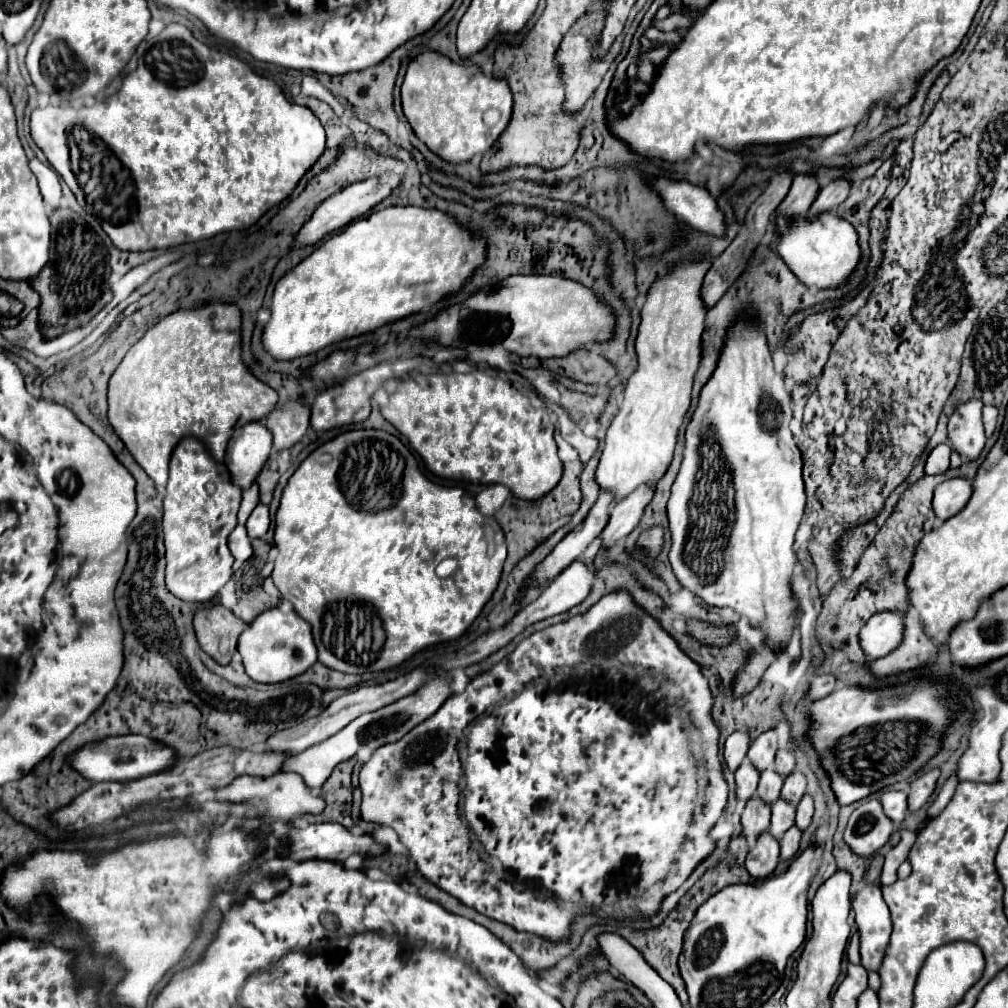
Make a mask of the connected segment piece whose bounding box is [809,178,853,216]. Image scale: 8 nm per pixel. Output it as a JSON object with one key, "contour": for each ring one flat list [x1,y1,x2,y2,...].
{"contour":[[837,178,837,180,833,180,831,184,823,186,823,188,821,188,821,194,817,196,817,202,815,202,815,204,811,206,811,210,809,210,809,216,837,208,837,206,849,196,851,186,853,186,853,182,847,180,847,178]]}

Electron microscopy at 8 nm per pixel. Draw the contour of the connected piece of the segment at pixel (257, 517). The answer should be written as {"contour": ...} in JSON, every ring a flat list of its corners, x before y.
{"contour":[[257,504,257,508,251,512,249,520,247,520,247,532,249,532,249,538,263,538,267,532,269,532,269,506,267,504]]}

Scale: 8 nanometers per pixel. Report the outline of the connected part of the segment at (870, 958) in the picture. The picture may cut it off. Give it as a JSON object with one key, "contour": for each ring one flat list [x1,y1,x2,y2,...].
{"contour":[[867,884,853,898,855,922,860,936,860,964,877,972,885,955,891,936,891,916,879,884]]}

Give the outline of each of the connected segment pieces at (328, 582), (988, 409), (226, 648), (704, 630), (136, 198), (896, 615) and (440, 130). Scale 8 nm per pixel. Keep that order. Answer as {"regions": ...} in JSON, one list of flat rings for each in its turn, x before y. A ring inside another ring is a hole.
{"regions":[[[349,430,349,432,343,432,343,434,339,434,339,436,335,436,333,440,329,440,329,442,325,442,323,446,319,446,317,450,313,450,303,462,301,462,301,466,295,470,295,474,289,478,289,482,287,482,287,486,285,486,285,490,283,490,283,498,281,498,281,506,279,506,279,510,277,510,277,516,275,516,275,546,279,548,279,556,277,556,277,560,275,560,275,568,273,568,273,574,271,574,271,578,273,578,273,582,275,582,275,586,277,586,277,590,281,592,281,596,285,598,285,600,289,600,291,604,293,604,293,610,301,616,301,618,305,618,309,624,311,624,311,628,313,628,313,638,315,638,315,646,317,646,317,650,319,650,319,662,321,664,325,664,325,666,329,666,329,668,333,668,333,670,337,670,337,672,345,672,345,674,365,674,365,672,379,672,379,670,387,670,387,668,395,668,395,666,399,666,401,662,405,662,405,660,409,660,413,654,417,654,419,650,423,650,423,648,427,648,427,646,433,646,433,644,439,644,439,642,447,642,447,640,457,640,467,628,469,628,469,624,477,618,477,614,481,612,481,608,485,606,485,602,491,598,491,594,493,594,493,590,497,588,497,582,499,582,499,576,501,576,501,570,503,570,503,562,505,562,505,556,507,556,507,546,505,546,505,540,503,540,503,530,499,528,499,524,495,522,495,520,489,520,489,518,485,518,483,514,473,514,473,496,469,494,469,492,465,492,460,486,439,486,439,484,435,484,435,482,431,482,431,480,427,480,427,476,419,470,419,466,417,466,417,460,415,460,415,456,413,456,413,452,397,438,397,436,393,436,393,434,389,434,389,432,383,432,383,430],[445,558,457,558,459,560,459,574,457,576,453,576,451,580,447,578,447,580,441,580,437,574,435,574,435,566,441,562,441,560,445,560],[361,604,367,604,367,606,373,606,375,610,377,610,377,616,379,616,379,620,381,620,381,626,383,626,383,632,385,632,385,642,383,642,383,646,381,646,381,650,379,650,379,654,375,656,375,660,365,660,365,658,359,658,359,656,369,656,369,652,357,652,355,650,355,640,359,638,359,636,355,636,355,626,359,626,361,624]],[[985,406,983,408,983,422,985,422,985,434,991,436,997,424,997,408,995,406]],[[221,604,199,610,193,618,197,642,205,654,209,654,219,664,229,664,239,634,245,630,245,624]],[[687,620,687,634,693,636,703,646,719,646,725,648,733,644,739,636,739,630,735,626,717,626,703,620]],[[169,24,169,26,165,26,165,30,155,38,155,46,149,48,139,58,137,68,123,78,123,84,121,84,121,88,119,88,117,94,113,94,109,98,103,98,103,100,97,100,93,106,83,106,83,108,63,108,63,106,35,108,31,112,31,136,33,136,35,144,45,152,49,164,63,176,63,180,67,182,67,186,79,198,79,202,85,204,85,210,99,220,101,228,109,234,109,238,113,240,113,244,117,248,129,250,129,252,143,252,143,250,155,250,155,248,173,248,173,246,179,246,179,244,205,240,205,238,211,238,211,236,221,234,221,232,249,228,269,208,273,208,275,204,279,204,283,198,287,198,293,192,293,188,297,186,297,182,301,180,301,176,315,164,315,160,325,150,325,130,323,130,319,118,309,108,299,106,295,102,289,102,287,96,283,94,283,90,273,80,255,74,247,64,243,64,235,56,217,52,217,50,205,46,203,42,199,42,191,34,191,30,187,26,183,26,183,24],[75,124,83,124,89,132,93,132,91,134,91,142,97,148,97,152,91,154,91,164,89,164,89,158,83,160,83,156,79,156,79,162,73,166,73,170,77,170,77,178,75,178,75,174,71,170,71,162,69,162,71,146,67,144,67,136,71,134,71,126,75,126]],[[881,612,859,632,859,646,867,660,881,658,901,644,901,612]],[[423,52,409,62,401,100,415,134,447,162,465,162,489,150,509,124,513,108,505,78,485,76,479,66,459,66,441,52]]]}

